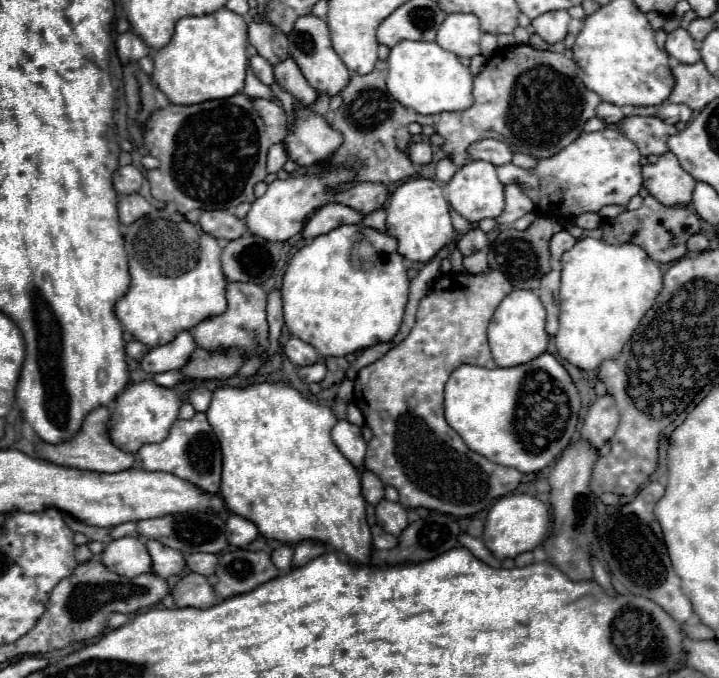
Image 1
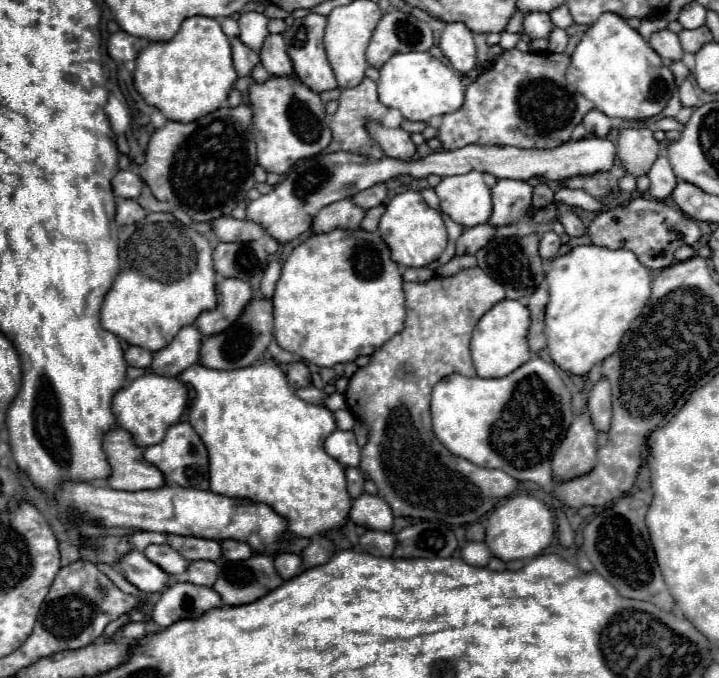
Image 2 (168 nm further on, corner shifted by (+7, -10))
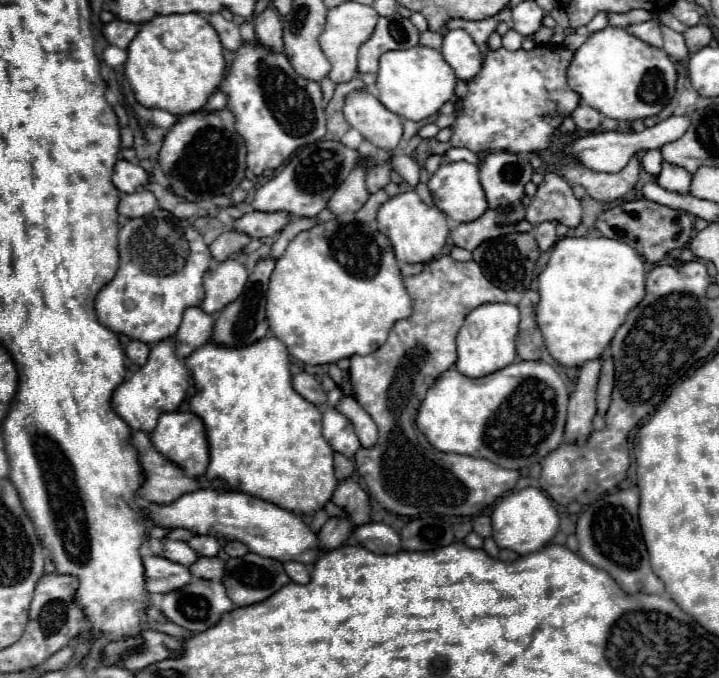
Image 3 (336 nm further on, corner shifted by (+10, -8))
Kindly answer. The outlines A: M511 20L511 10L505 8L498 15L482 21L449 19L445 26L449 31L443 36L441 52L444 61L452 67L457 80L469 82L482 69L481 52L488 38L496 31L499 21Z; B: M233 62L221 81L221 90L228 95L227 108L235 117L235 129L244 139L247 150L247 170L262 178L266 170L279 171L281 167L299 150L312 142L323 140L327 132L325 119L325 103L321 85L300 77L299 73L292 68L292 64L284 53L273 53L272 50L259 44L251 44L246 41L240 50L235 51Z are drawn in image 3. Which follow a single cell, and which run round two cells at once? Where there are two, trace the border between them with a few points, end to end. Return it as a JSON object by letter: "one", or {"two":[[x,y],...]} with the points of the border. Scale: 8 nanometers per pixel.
{"A":{"two":[[449,30],[461,28],[481,51]]},"B":"one"}

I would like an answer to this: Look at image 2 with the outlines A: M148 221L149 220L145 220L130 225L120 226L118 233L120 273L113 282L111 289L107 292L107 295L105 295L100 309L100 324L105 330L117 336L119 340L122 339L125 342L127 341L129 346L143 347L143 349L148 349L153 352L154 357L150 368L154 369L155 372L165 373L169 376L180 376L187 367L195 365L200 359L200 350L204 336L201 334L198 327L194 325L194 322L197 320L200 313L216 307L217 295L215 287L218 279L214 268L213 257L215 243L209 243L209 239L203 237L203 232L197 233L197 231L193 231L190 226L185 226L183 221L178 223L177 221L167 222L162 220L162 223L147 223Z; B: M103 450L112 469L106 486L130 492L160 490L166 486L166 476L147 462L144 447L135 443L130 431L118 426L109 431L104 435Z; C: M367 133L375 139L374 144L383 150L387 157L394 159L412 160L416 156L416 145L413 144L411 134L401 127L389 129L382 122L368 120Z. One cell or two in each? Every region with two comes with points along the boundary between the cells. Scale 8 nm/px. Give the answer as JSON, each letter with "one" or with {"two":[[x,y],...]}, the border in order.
{"A":{"two":[[193,324],[187,323],[166,345],[153,353]]},"B":"one","C":"one"}

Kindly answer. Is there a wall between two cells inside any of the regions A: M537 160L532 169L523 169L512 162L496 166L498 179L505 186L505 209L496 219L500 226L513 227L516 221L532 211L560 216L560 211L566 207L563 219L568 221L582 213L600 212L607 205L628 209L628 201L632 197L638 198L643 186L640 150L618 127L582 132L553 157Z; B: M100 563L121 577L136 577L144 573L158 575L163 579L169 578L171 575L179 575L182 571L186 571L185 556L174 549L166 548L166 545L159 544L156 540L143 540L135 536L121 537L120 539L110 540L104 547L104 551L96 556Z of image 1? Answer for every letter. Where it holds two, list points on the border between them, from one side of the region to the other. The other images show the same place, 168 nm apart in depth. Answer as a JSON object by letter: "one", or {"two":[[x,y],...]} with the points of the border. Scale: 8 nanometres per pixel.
{"A":{"two":[[505,186],[513,183],[518,184],[531,200],[535,210]]},"B":{"two":[[146,541],[144,545],[150,557],[151,571]]}}

